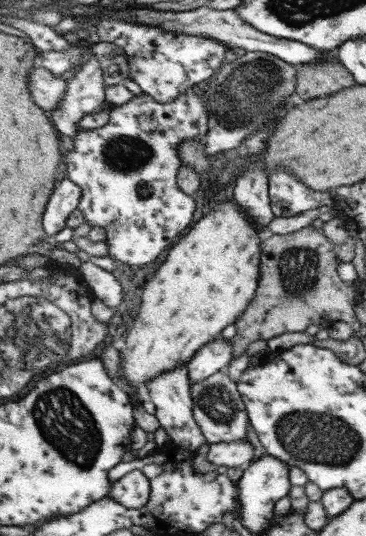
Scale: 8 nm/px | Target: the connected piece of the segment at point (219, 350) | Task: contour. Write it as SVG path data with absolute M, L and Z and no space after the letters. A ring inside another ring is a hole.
M222 337L201 348L201 351L189 362L189 377L192 383L201 383L228 367L235 358L235 351L233 341Z

